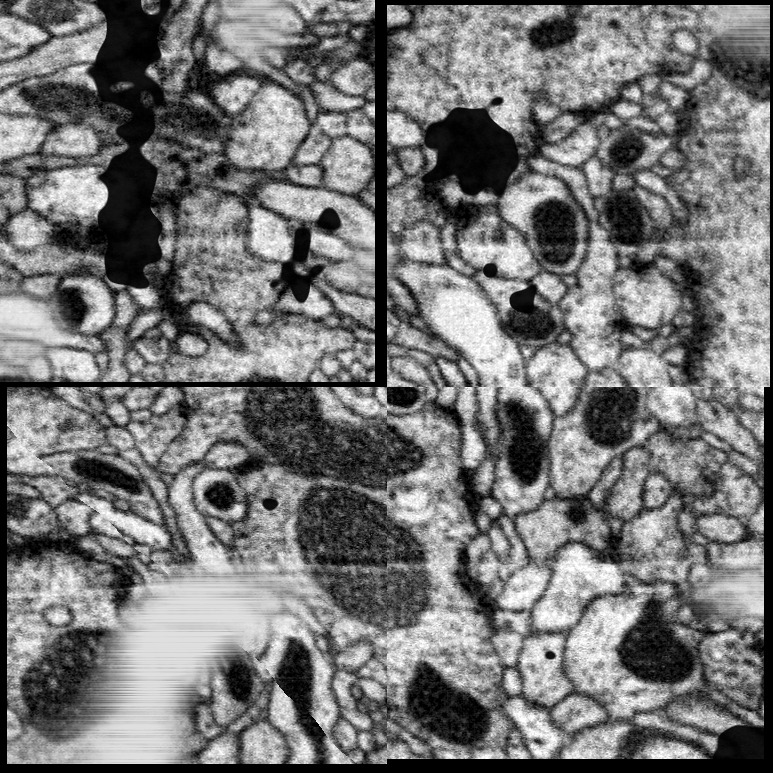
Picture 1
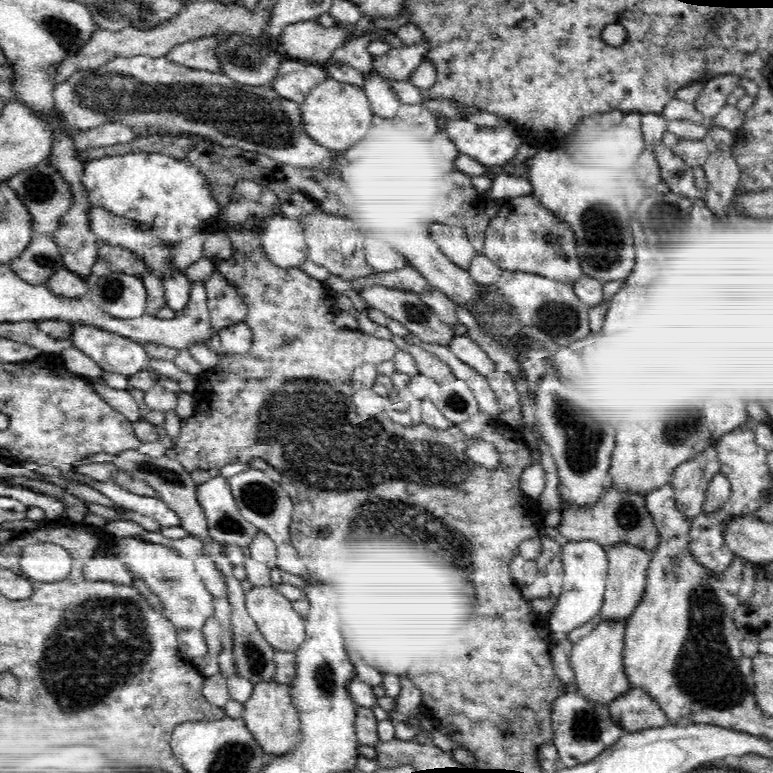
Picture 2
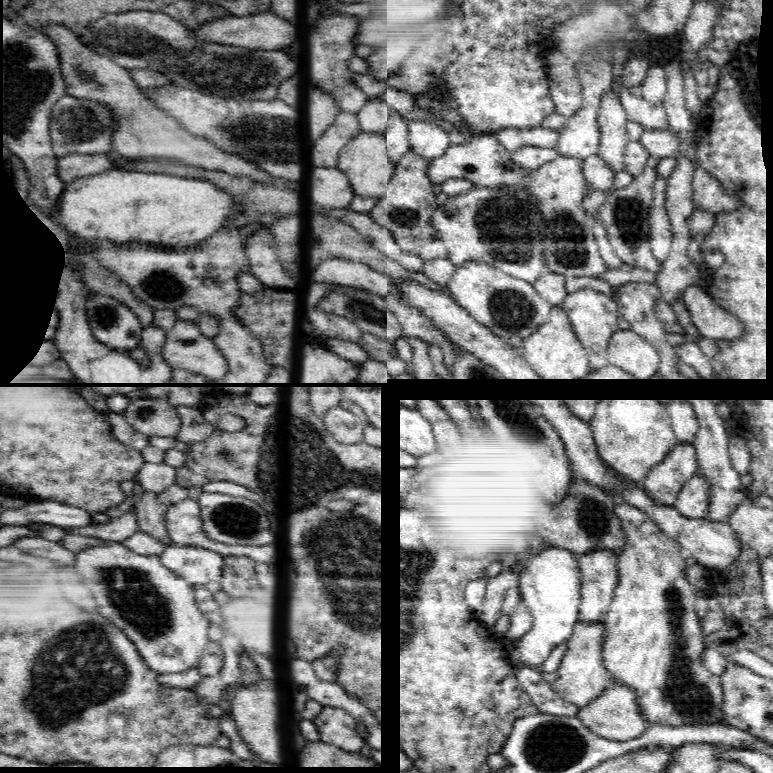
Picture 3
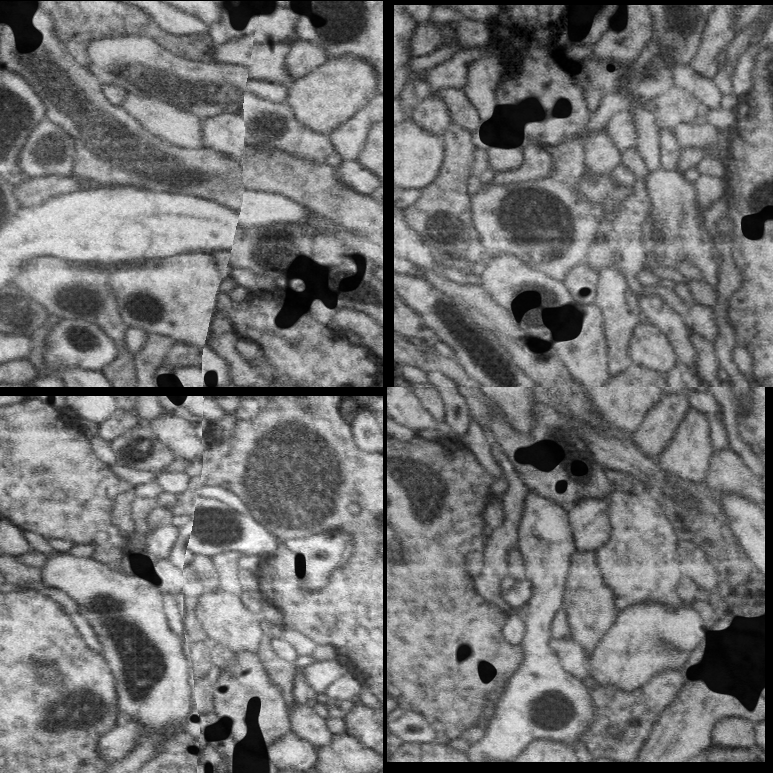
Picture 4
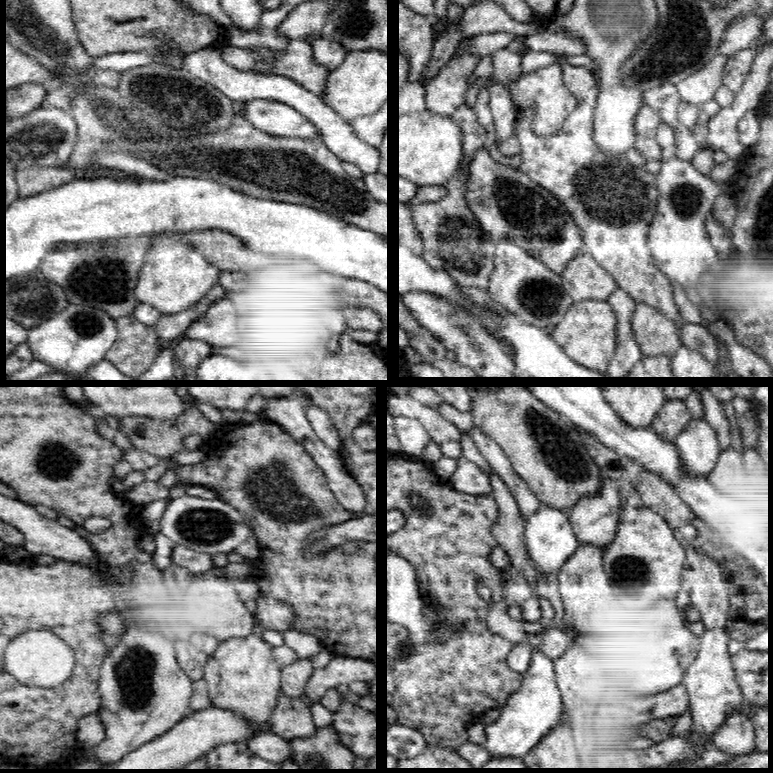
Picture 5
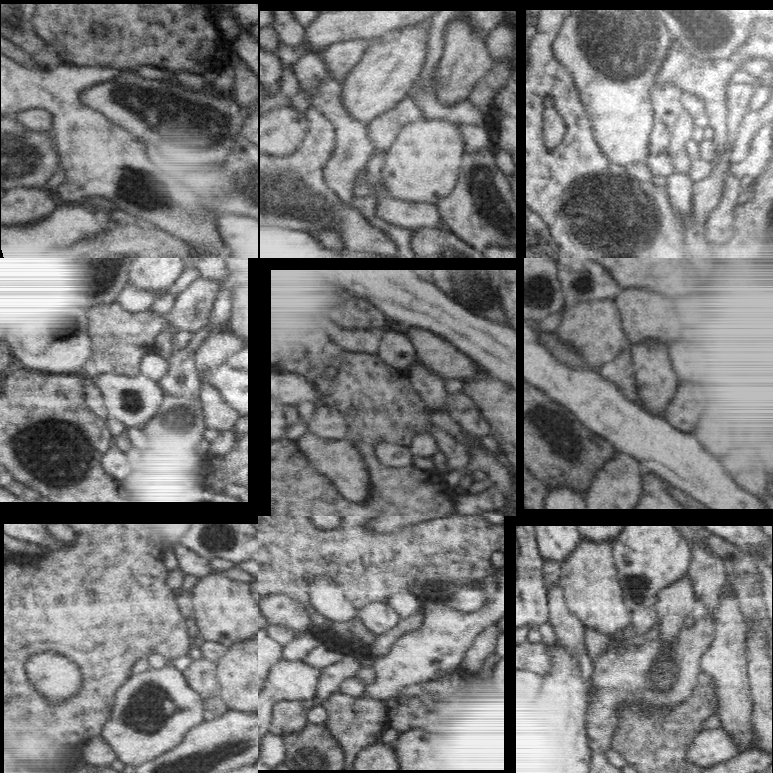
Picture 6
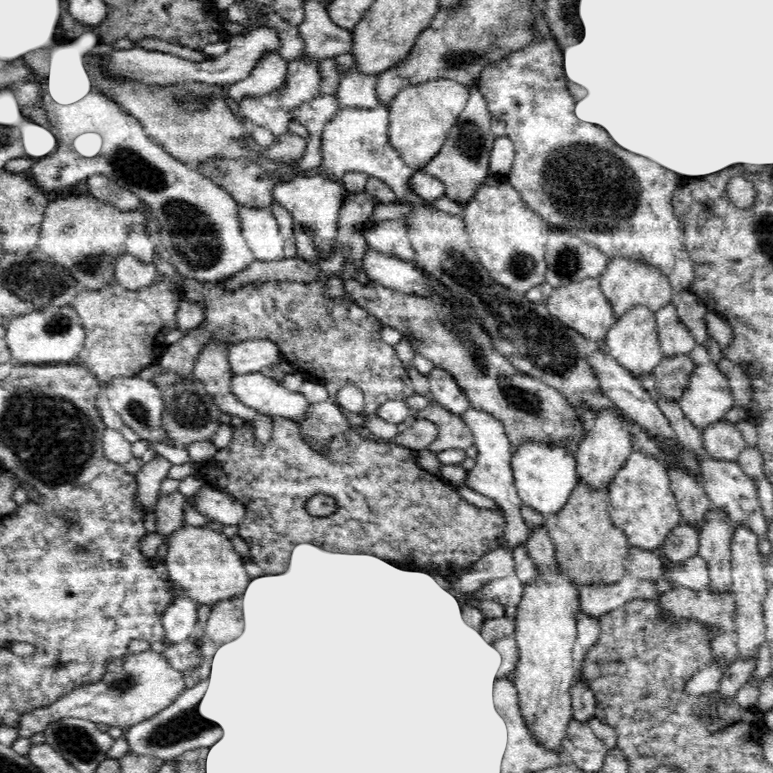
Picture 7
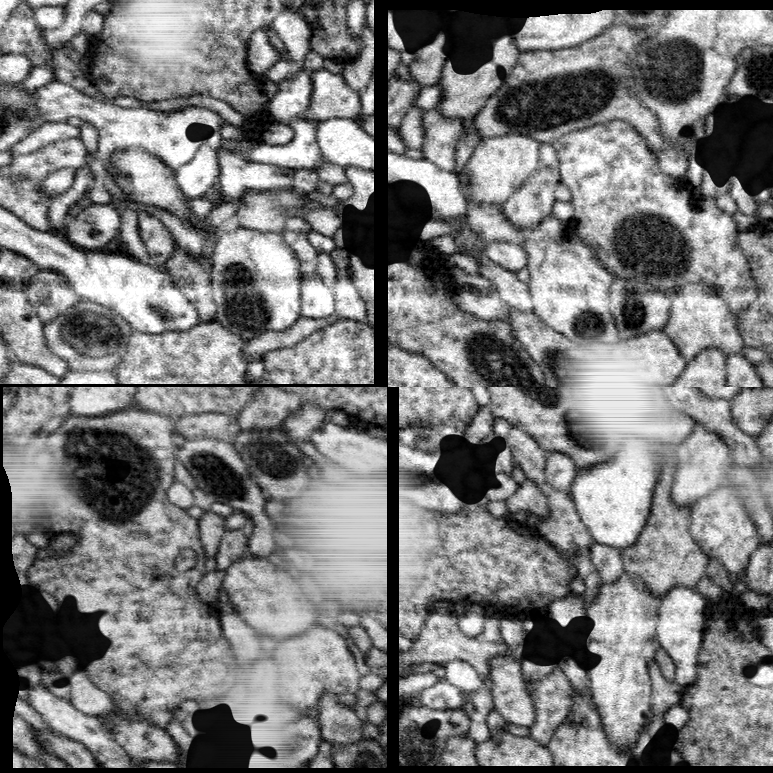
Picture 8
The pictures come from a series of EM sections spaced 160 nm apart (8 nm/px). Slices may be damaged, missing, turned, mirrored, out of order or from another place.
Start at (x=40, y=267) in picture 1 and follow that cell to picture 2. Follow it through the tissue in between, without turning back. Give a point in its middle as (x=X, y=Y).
(x=111, y=259)

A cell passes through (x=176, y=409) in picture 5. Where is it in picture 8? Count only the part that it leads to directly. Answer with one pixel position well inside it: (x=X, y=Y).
(x=216, y=466)

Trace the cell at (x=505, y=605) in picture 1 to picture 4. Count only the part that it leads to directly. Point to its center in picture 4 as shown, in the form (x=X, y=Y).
(x=543, y=702)

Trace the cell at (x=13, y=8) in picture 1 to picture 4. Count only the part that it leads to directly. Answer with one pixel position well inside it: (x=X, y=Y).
(x=137, y=63)

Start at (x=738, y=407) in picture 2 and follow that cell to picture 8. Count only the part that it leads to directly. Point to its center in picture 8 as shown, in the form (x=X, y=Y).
(x=746, y=386)

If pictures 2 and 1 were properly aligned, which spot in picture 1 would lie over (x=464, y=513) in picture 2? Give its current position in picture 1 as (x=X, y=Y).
(x=410, y=505)

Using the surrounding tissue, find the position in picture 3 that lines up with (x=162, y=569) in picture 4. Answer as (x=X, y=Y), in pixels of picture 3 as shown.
(x=179, y=541)

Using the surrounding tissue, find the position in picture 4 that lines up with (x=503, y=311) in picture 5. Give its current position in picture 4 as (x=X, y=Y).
(x=498, y=313)

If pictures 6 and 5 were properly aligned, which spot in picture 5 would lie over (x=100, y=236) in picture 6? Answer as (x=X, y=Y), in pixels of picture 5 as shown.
(x=106, y=225)

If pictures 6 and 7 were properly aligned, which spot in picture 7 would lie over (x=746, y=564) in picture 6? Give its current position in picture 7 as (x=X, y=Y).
(x=735, y=534)

